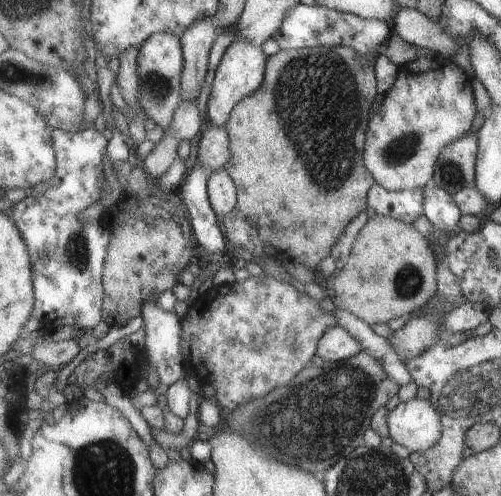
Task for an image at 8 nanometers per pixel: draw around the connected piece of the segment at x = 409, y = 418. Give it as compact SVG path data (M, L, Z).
M413 397L399 403L388 420L391 438L408 452L424 452L443 438L440 412L431 399Z

